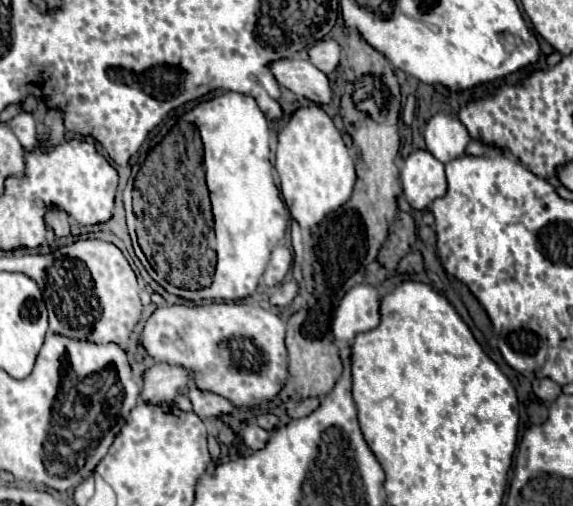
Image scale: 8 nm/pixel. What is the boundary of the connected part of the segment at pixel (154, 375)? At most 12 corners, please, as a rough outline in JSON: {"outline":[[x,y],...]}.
{"outline":[[155,363],[143,373],[141,401],[167,403],[191,379],[183,367]]}

